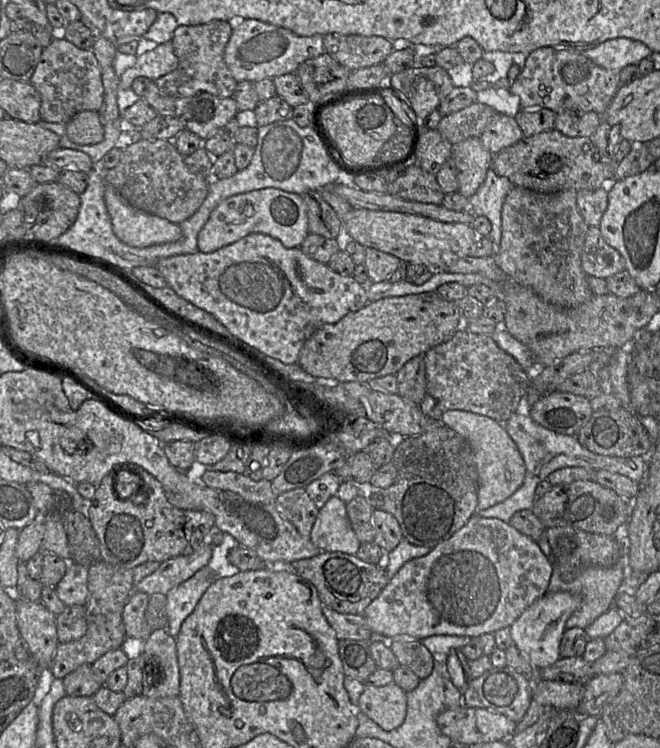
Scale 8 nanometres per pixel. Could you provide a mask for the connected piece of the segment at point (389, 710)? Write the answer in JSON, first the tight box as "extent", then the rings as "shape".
{"extent":[357,683,407,731],"shape":[[[395,683],[382,687],[365,687],[357,708],[383,730],[391,731],[401,726],[405,720],[407,693]]]}

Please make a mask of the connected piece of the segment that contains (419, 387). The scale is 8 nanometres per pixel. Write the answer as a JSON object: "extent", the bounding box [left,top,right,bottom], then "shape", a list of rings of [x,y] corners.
{"extent":[395,354,427,405],"shape":[[[419,354],[411,358],[395,375],[398,394],[402,398],[419,405],[427,394],[425,355]]]}

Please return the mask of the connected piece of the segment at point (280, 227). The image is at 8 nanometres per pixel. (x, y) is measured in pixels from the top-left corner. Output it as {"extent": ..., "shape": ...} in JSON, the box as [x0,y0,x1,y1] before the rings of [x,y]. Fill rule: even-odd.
{"extent":[197,188,309,253],"shape":[[[264,188],[230,196],[211,212],[197,237],[198,250],[212,253],[250,233],[263,233],[279,240],[286,248],[299,247],[309,234],[306,206],[300,194]]]}

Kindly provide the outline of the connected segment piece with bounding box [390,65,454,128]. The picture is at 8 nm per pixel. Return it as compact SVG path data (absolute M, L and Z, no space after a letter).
M440 66L408 68L390 75L390 87L398 91L415 112L419 125L424 128L424 119L438 109L441 101L454 88L447 71Z

